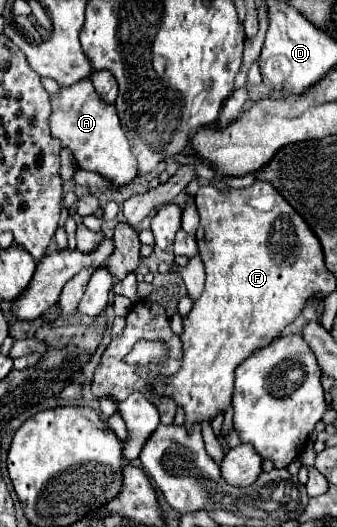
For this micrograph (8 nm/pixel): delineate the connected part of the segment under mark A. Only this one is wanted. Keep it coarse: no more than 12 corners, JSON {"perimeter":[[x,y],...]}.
{"perimeter":[[89,81],[51,95],[51,137],[117,189],[137,179],[115,105]]}

